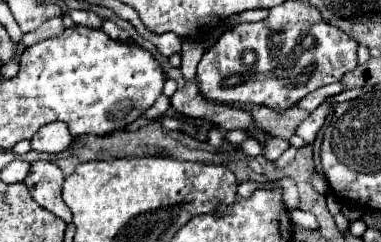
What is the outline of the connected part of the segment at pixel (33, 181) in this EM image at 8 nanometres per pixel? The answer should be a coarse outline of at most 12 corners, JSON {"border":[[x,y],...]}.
{"border":[[34,161],[24,179],[32,199],[70,223],[60,195],[64,175],[50,161]]}

